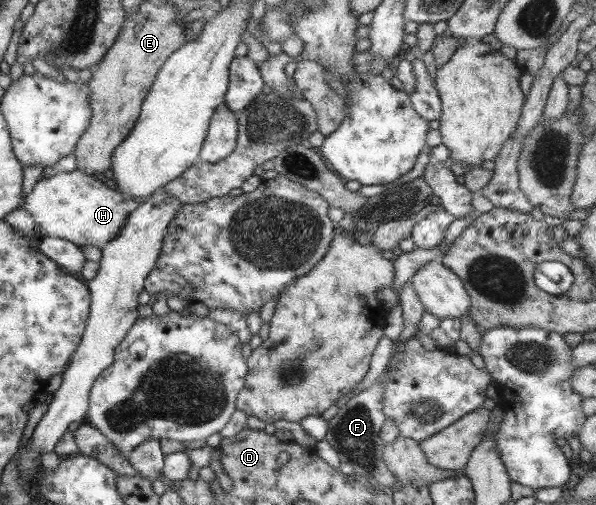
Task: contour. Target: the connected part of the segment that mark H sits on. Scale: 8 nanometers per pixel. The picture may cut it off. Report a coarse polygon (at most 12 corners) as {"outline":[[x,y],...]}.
{"outline":[[75,170],[22,207],[41,239],[102,251],[138,204]]}

